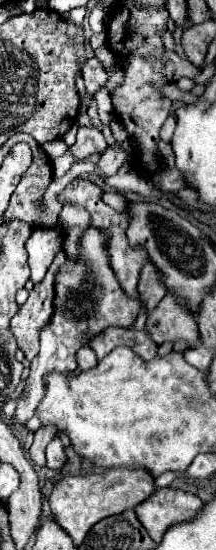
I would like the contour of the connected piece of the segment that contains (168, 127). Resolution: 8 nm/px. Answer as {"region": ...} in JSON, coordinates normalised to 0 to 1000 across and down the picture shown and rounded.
{"region":[[[796,207],[773,215],[773,218],[750,229],[741,236],[741,251],[764,258],[787,260],[810,231],[815,231],[815,213]]]}

